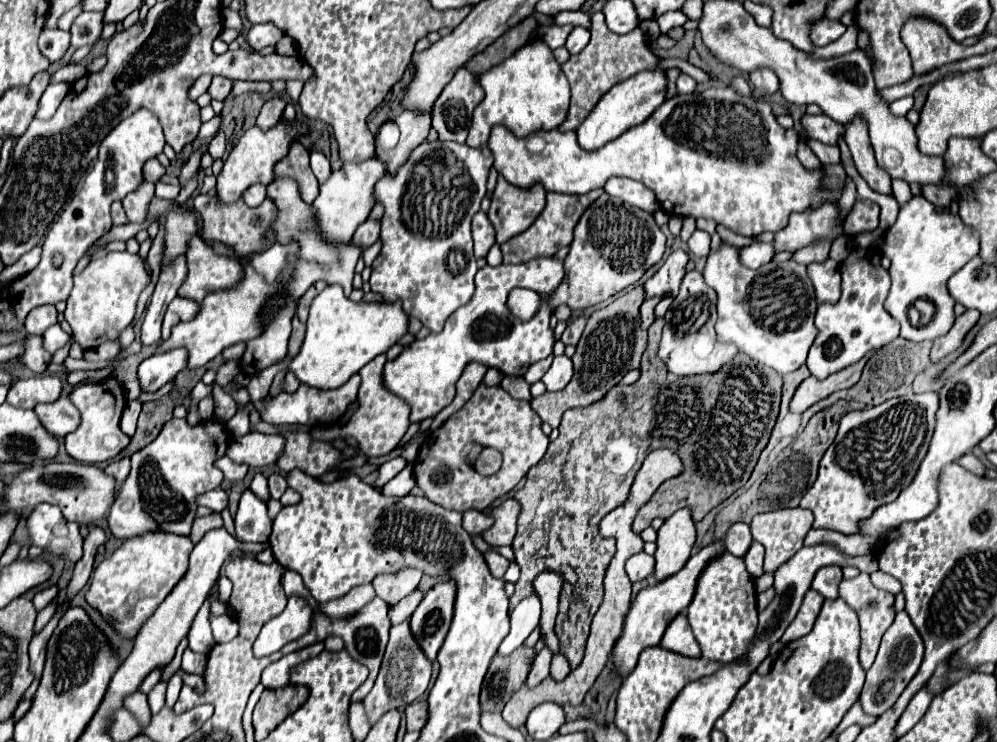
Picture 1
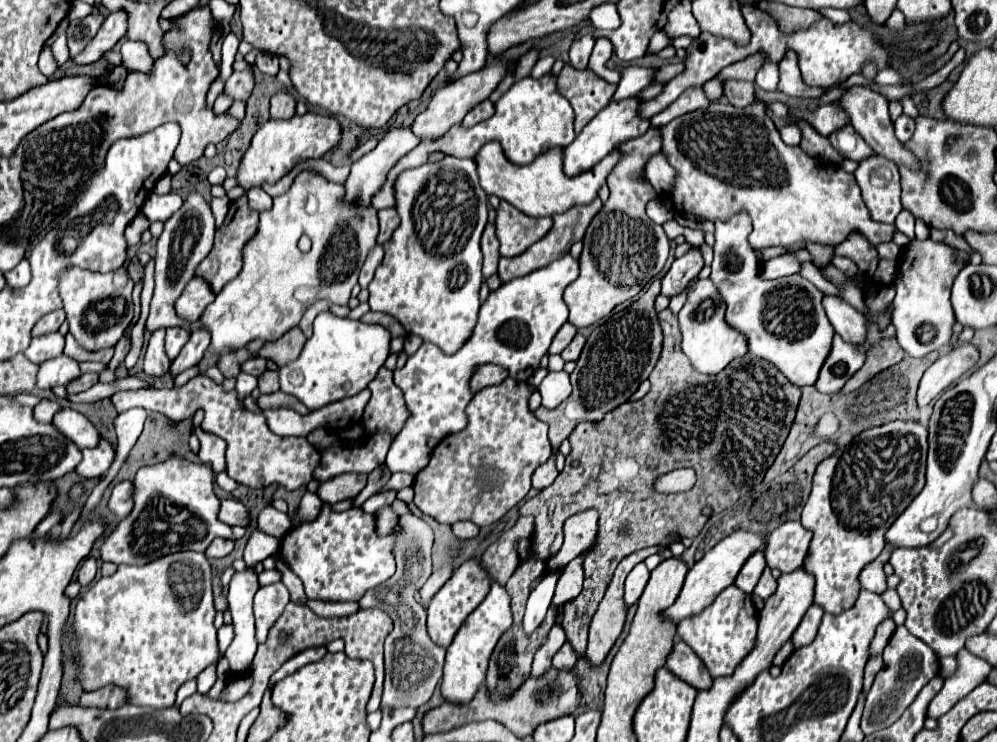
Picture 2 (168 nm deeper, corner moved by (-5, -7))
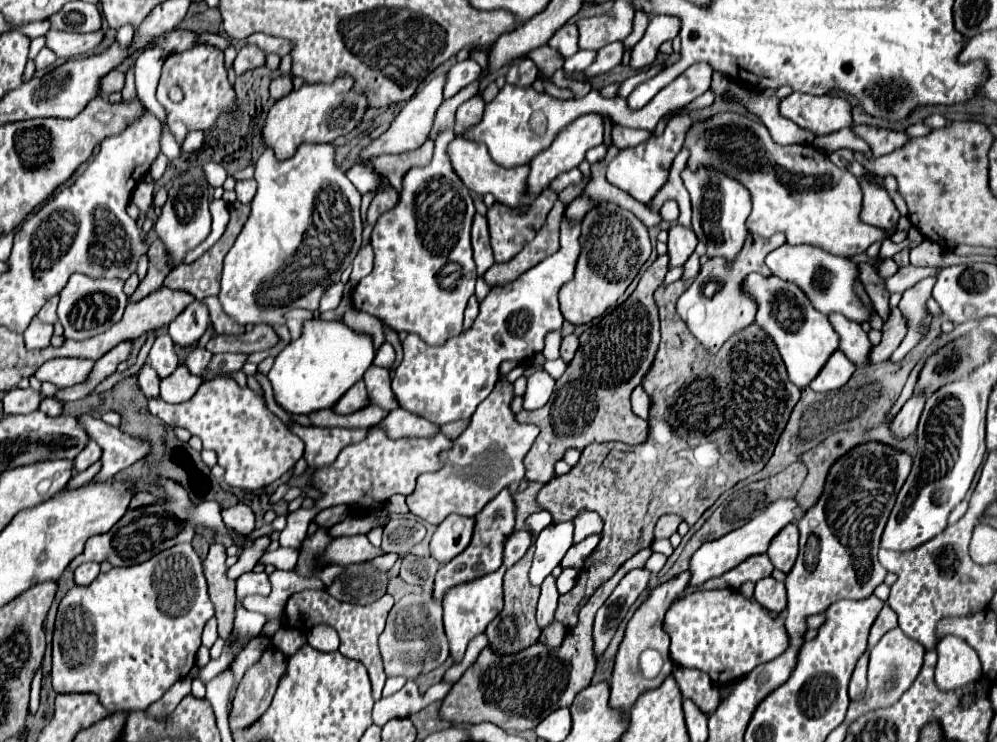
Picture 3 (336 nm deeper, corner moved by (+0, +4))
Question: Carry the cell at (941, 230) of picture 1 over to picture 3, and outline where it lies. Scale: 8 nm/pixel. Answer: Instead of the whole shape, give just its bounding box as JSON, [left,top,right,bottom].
[891,277,935,360]

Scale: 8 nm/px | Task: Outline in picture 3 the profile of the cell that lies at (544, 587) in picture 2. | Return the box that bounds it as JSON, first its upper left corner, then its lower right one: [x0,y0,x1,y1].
[529,522,573,586]

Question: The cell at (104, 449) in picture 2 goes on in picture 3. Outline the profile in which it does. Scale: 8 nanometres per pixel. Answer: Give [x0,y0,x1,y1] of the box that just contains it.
[73,442,101,472]

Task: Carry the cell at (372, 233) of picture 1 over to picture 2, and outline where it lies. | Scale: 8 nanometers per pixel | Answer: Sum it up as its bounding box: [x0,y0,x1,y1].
[376,209,400,245]

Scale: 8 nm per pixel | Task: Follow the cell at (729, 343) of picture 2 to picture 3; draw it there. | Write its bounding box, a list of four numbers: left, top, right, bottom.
[677,234,785,356]

